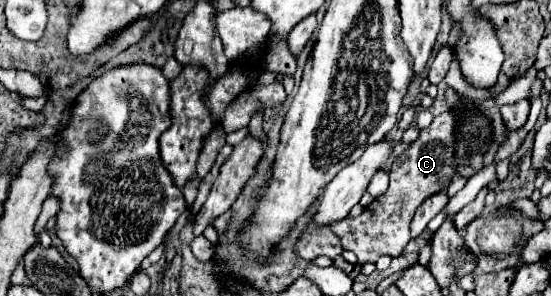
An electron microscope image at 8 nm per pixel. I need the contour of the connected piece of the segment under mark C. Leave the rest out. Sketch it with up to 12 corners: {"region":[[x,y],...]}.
{"region":[[456,115],[420,131],[390,187],[328,225],[358,263],[398,257],[416,207],[446,191]]}

